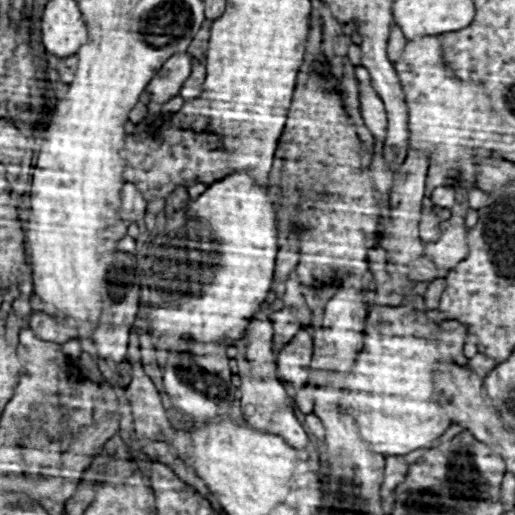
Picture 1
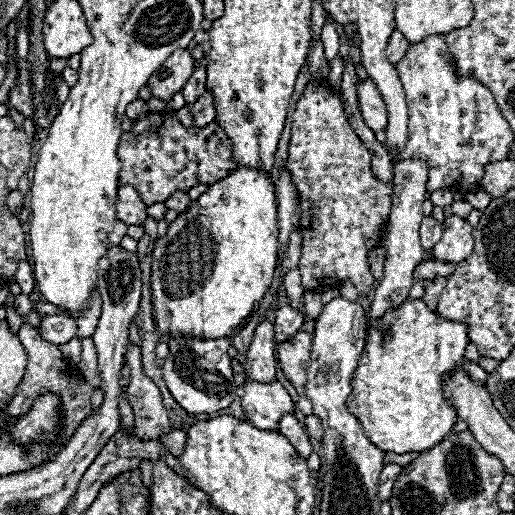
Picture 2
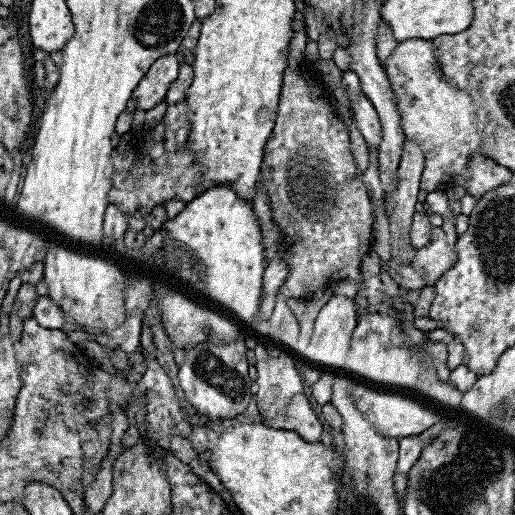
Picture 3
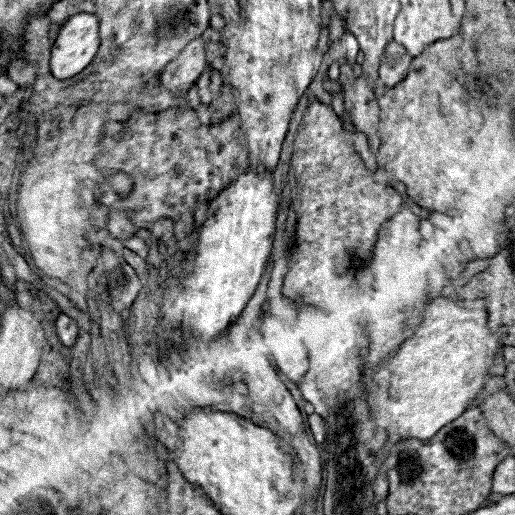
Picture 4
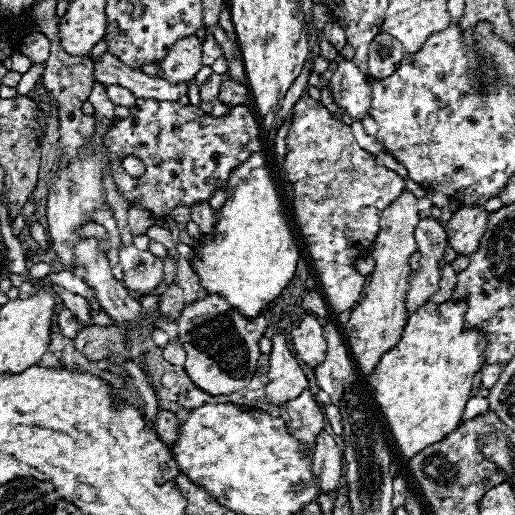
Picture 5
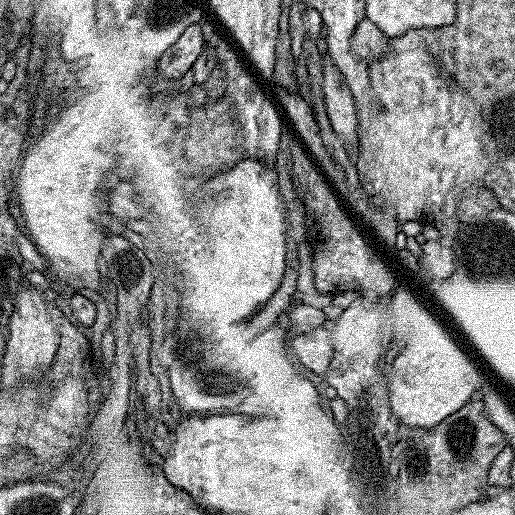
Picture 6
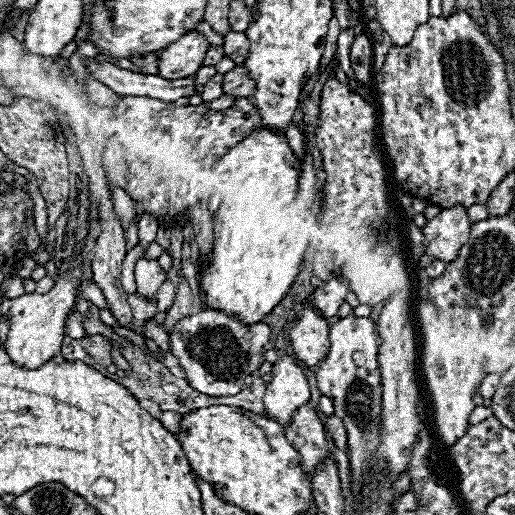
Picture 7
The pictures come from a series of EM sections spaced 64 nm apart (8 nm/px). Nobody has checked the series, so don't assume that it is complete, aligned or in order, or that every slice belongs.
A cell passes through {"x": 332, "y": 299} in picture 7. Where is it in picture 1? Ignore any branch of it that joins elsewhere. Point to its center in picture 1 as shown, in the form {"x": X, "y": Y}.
{"x": 285, "y": 326}

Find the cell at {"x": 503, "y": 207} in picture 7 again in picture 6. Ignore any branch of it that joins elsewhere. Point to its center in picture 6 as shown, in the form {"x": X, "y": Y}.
{"x": 475, "y": 203}

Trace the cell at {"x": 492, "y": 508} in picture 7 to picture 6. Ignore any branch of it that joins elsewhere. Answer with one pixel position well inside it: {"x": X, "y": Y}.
{"x": 502, "y": 466}

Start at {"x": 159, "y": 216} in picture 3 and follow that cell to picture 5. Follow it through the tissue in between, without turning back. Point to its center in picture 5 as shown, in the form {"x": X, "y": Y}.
{"x": 202, "y": 214}

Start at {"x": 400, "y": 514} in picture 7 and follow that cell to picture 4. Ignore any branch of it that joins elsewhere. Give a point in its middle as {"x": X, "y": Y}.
{"x": 382, "y": 480}

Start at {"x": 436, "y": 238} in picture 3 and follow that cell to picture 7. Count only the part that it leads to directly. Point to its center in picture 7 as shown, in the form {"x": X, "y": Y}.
{"x": 447, "y": 232}

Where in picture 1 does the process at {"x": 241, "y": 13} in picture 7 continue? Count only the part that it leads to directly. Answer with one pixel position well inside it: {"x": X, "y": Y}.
{"x": 216, "y": 0}

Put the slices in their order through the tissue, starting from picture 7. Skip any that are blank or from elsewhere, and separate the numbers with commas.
7, 5, 4, 6, 2, 1, 3

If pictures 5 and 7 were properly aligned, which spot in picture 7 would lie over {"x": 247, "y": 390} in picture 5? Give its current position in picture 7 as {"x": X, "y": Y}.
{"x": 247, "y": 397}

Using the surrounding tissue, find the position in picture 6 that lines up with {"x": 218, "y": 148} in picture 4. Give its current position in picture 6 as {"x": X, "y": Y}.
{"x": 213, "y": 126}

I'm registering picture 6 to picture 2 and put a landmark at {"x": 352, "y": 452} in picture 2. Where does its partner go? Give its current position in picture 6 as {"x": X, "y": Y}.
{"x": 373, "y": 429}

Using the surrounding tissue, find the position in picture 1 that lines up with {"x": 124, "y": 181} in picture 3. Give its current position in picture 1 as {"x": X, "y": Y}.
{"x": 142, "y": 162}

